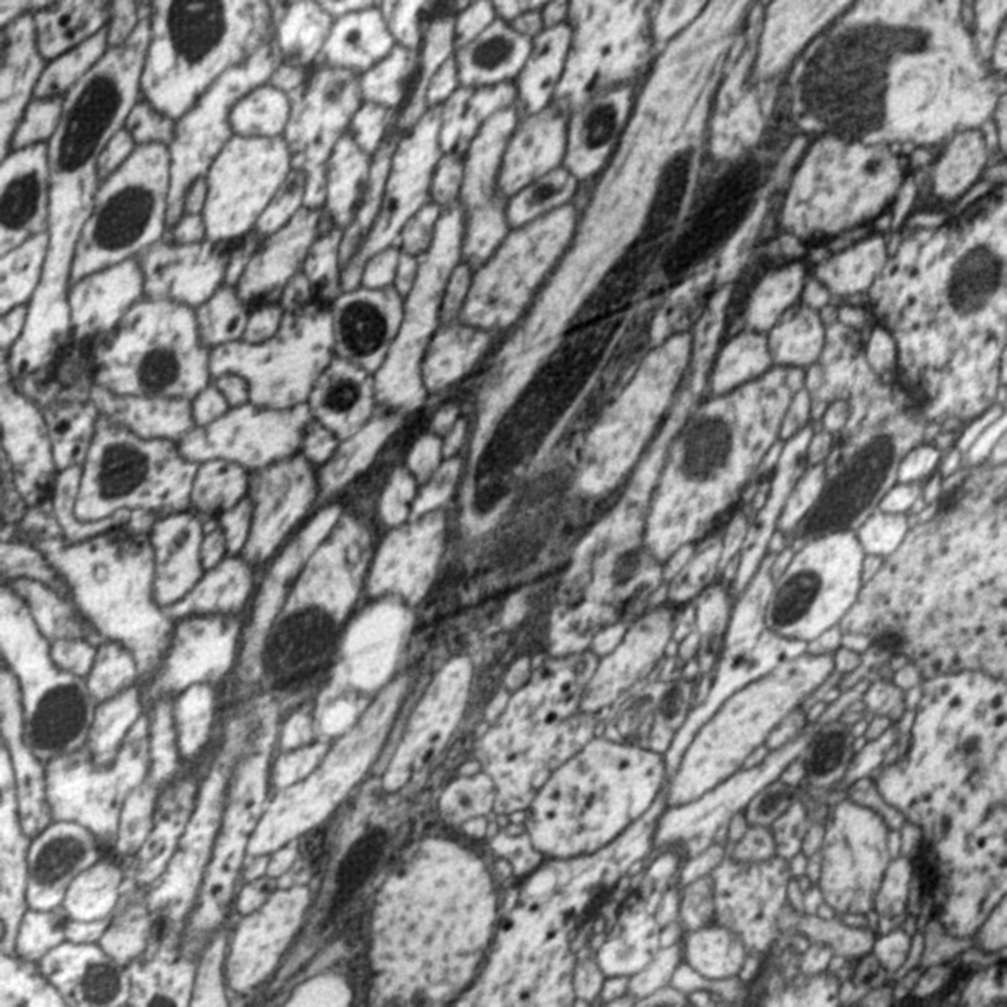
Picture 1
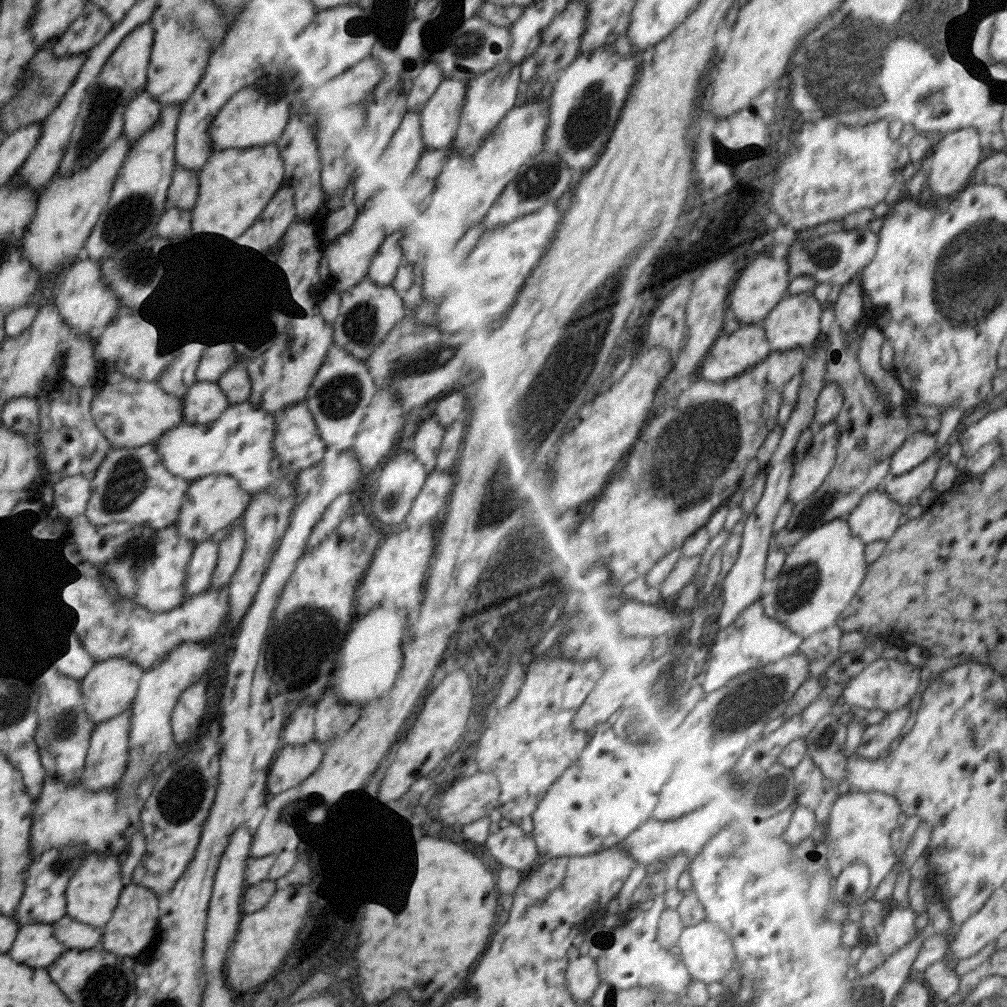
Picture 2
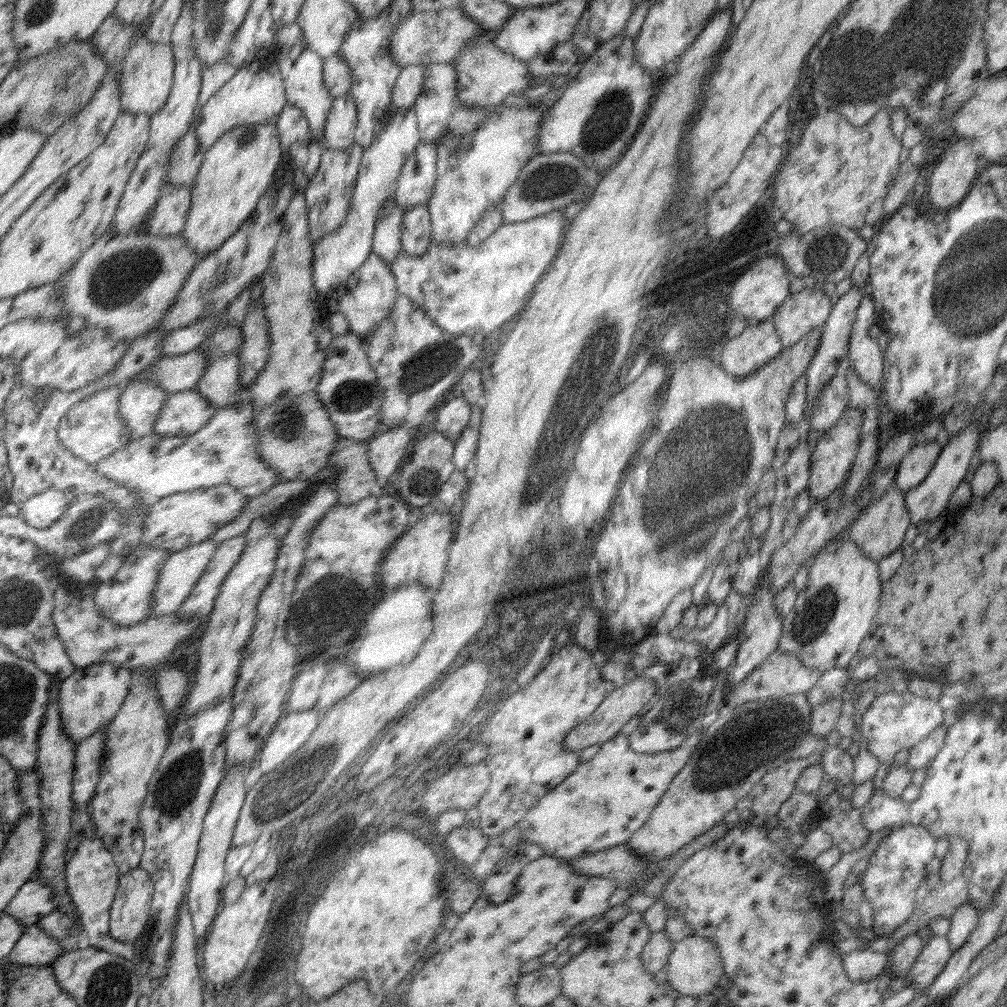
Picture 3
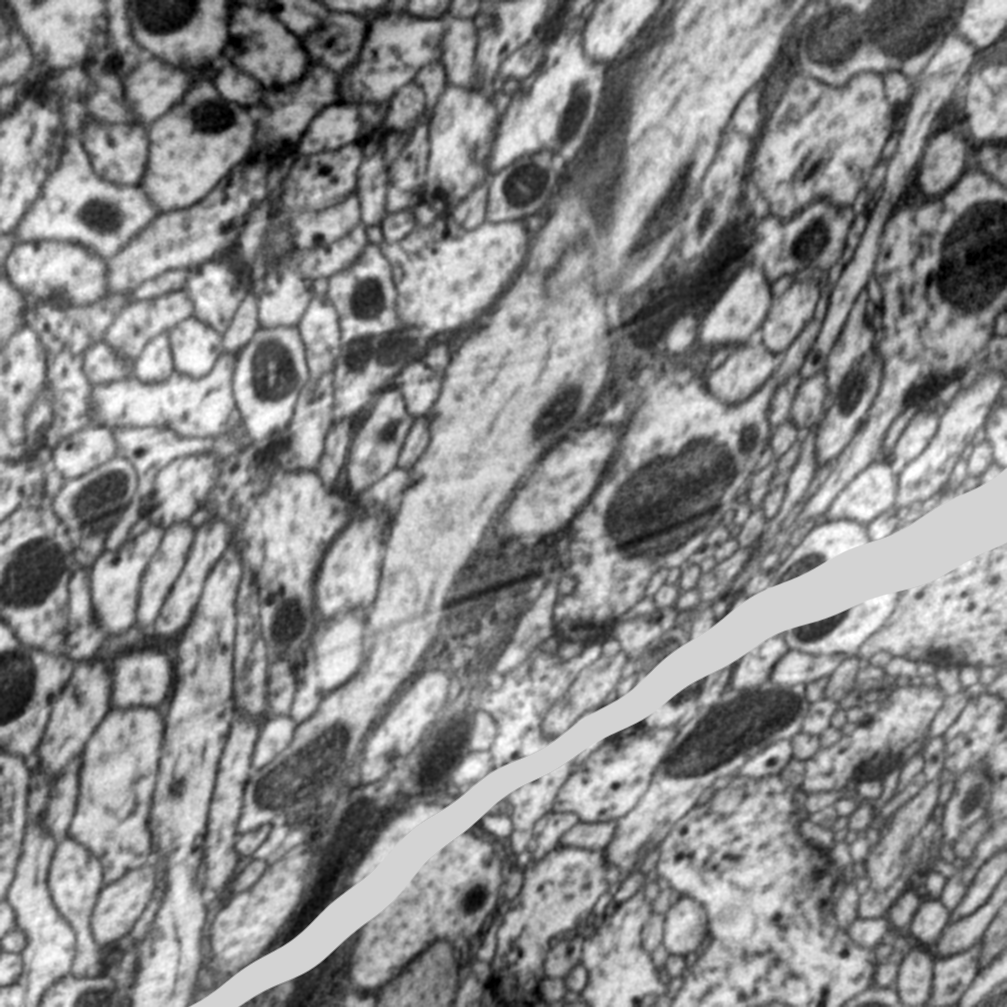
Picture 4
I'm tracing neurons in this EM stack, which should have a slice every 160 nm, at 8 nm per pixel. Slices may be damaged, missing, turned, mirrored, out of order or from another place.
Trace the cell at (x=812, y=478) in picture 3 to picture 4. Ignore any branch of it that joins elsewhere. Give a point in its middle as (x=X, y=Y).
(x=853, y=401)

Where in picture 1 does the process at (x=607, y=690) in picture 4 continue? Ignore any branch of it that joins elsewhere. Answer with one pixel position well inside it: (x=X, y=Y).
(x=645, y=644)

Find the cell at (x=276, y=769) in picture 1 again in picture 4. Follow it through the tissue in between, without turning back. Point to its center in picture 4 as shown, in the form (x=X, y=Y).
(x=278, y=734)

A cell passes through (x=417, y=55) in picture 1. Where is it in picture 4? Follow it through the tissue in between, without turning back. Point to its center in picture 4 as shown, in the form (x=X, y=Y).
(x=285, y=113)

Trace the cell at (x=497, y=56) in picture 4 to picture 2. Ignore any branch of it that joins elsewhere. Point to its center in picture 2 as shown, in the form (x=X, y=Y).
(x=525, y=35)

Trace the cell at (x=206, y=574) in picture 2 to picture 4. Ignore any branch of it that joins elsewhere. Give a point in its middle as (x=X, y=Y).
(x=170, y=559)

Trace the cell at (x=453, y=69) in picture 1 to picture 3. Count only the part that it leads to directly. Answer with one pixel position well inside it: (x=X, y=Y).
(x=410, y=84)

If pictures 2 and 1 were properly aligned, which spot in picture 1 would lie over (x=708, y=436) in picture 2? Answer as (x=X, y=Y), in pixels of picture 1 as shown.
(x=712, y=442)

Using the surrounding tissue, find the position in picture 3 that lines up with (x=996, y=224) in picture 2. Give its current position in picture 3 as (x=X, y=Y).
(x=998, y=231)

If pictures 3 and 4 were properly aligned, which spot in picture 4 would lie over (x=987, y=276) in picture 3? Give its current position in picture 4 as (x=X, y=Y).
(x=983, y=259)

